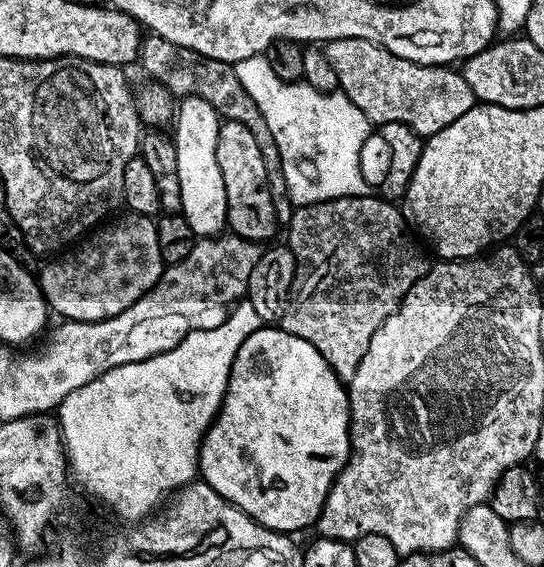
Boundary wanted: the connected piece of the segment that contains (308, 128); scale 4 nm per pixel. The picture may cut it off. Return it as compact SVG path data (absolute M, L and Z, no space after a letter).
M255 54L246 60L235 63L238 80L242 80L242 88L250 92L254 104L258 104L258 112L266 116L266 125L278 143L278 152L282 155L282 172L286 176L288 195L296 206L309 206L335 198L351 198L365 193L368 182L360 171L360 153L364 150L364 141L368 138L370 123L368 117L348 99L343 92L323 94L318 88L299 82L283 82L270 68L270 60L264 54Z

